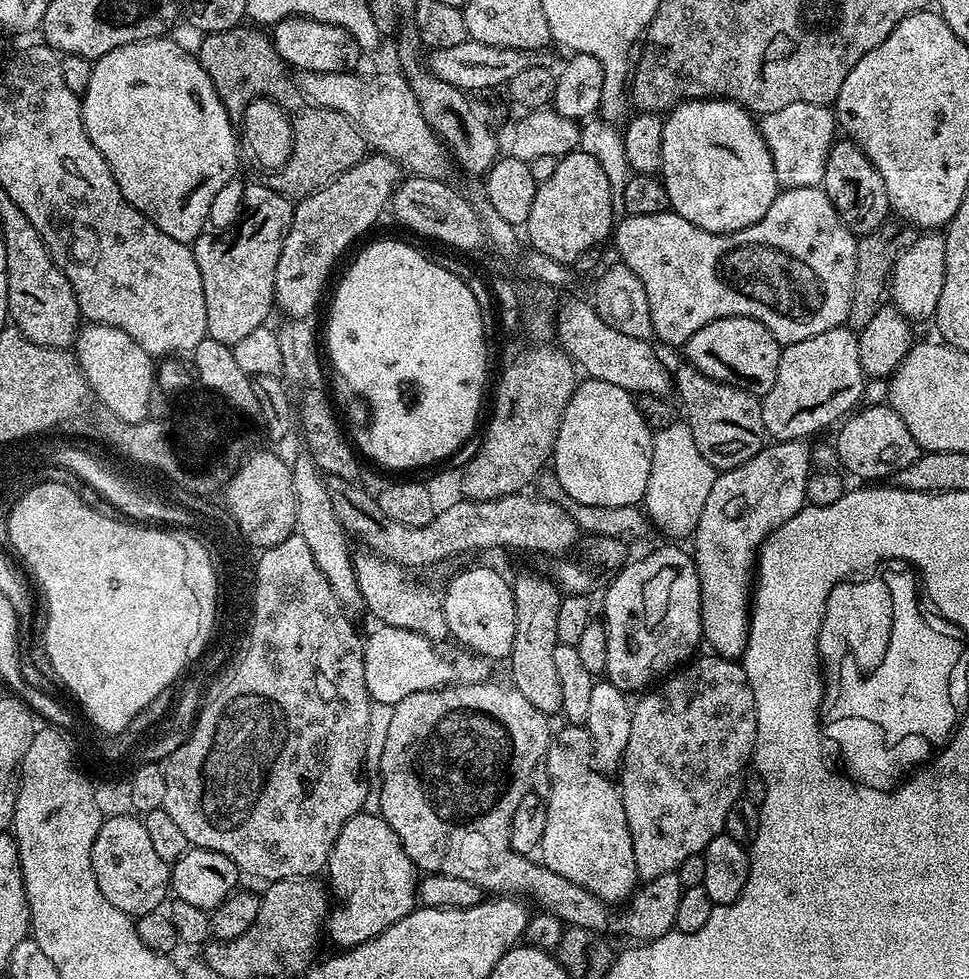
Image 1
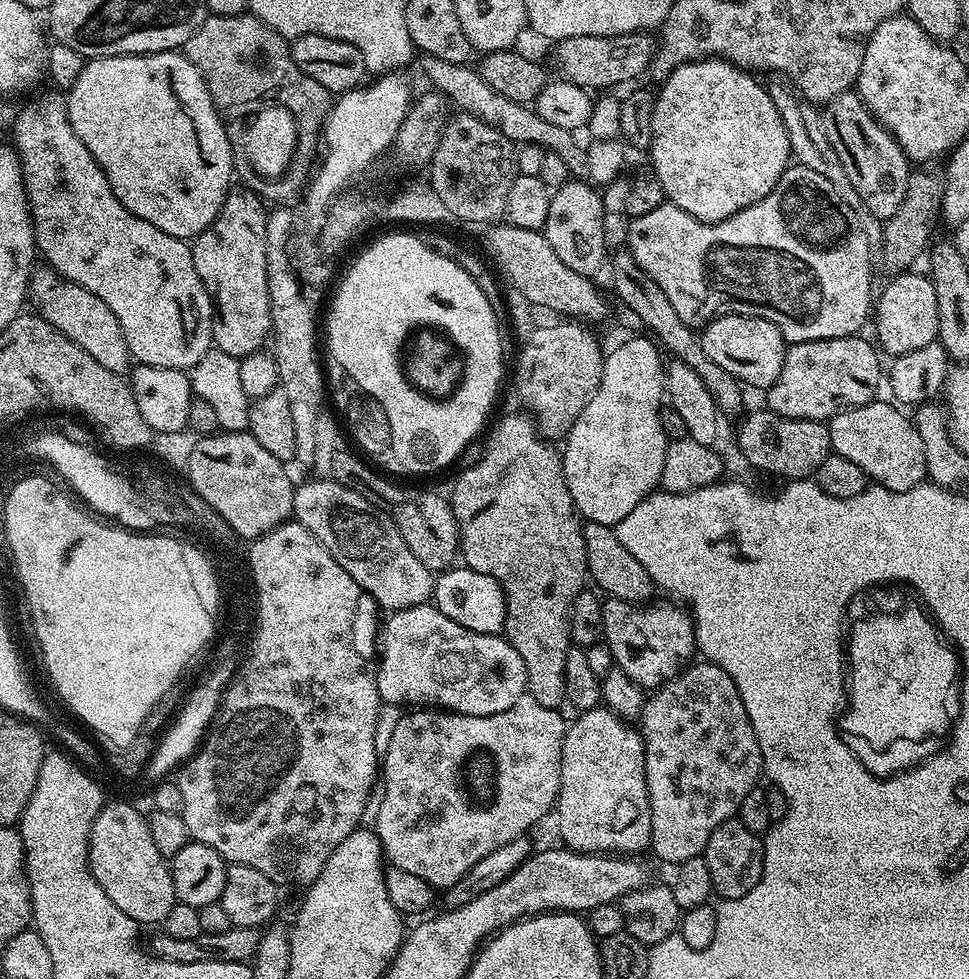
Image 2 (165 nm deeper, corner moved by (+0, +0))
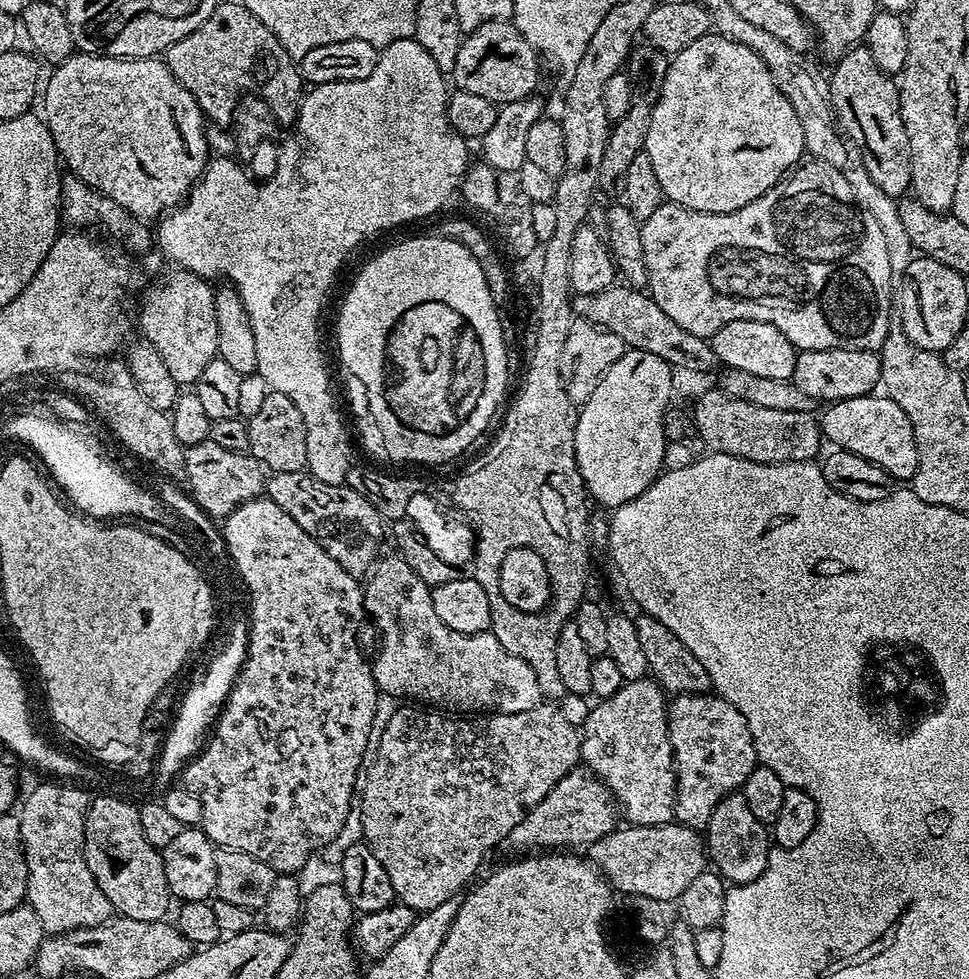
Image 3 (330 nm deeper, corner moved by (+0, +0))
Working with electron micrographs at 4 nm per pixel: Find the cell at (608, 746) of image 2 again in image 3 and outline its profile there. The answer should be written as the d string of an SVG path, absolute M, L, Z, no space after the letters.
M651 678L629 680L610 698L599 701L582 724L580 758L583 767L612 791L629 825L673 823L676 815L676 759L668 732L670 700Z

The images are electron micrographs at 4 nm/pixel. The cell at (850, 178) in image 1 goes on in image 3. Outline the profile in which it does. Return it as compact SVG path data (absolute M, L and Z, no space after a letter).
M867 46L850 49L846 55L839 57L835 64L836 69L833 70L832 76L830 72L828 80L828 96L832 100L832 110L836 114L843 135L849 141L852 139L856 143L855 151L859 155L860 163L866 166L866 174L870 174L874 186L893 198L903 197L909 191L912 179L910 178L910 146L906 142L906 126L902 126L900 90L897 81L874 62L874 54L870 54Z

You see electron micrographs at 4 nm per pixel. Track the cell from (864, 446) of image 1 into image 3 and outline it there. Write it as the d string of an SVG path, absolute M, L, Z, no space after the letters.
M869 394L849 400L829 403L824 416L819 417L823 439L837 449L853 452L886 470L893 481L908 482L918 470L918 446L914 442L914 430L906 410L889 396Z

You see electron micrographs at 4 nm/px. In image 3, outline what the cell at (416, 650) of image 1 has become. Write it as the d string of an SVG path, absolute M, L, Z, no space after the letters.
M398 554L381 555L377 559L364 590L364 611L369 617L376 619L380 627L380 653L371 661L372 673L376 679L376 687L381 693L403 698L408 702L419 702L436 710L447 710L452 714L522 714L522 710L530 710L541 703L538 690L538 678L534 678L534 670L522 662L522 658L514 658L494 638L491 631L478 634L462 634L458 630L450 630L438 614L434 614L432 588Z

